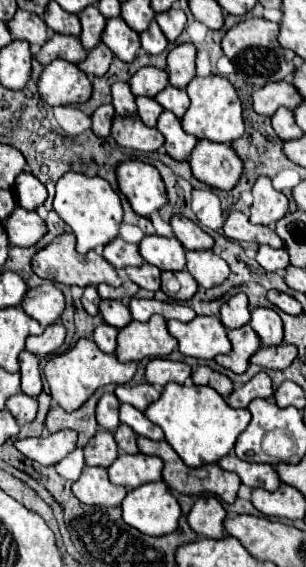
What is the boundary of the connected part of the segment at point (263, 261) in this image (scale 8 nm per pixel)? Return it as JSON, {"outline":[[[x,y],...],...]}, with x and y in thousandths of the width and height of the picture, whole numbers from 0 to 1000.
{"outline":[[[873,432],[846,436],[833,460],[866,474],[866,478],[892,478],[892,481],[925,481],[944,467],[944,450],[931,439],[886,439]]]}

